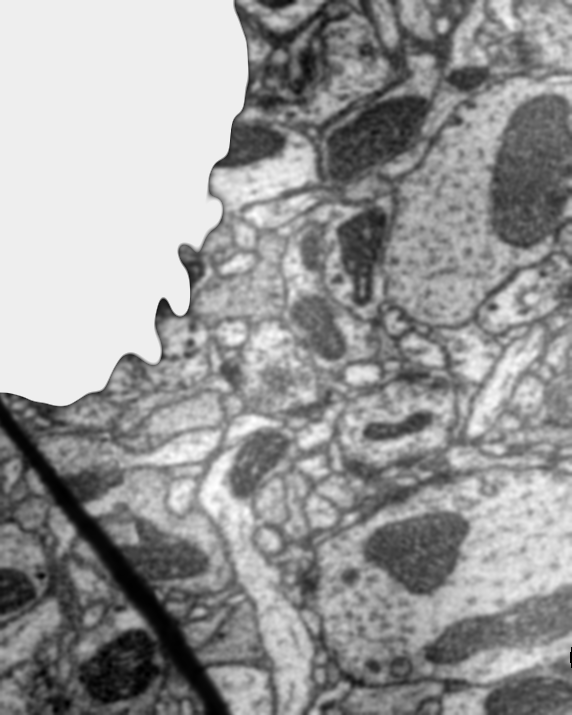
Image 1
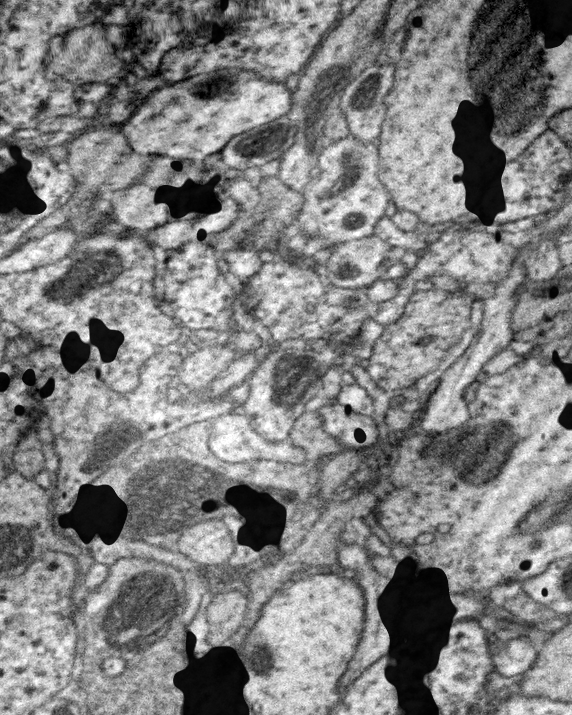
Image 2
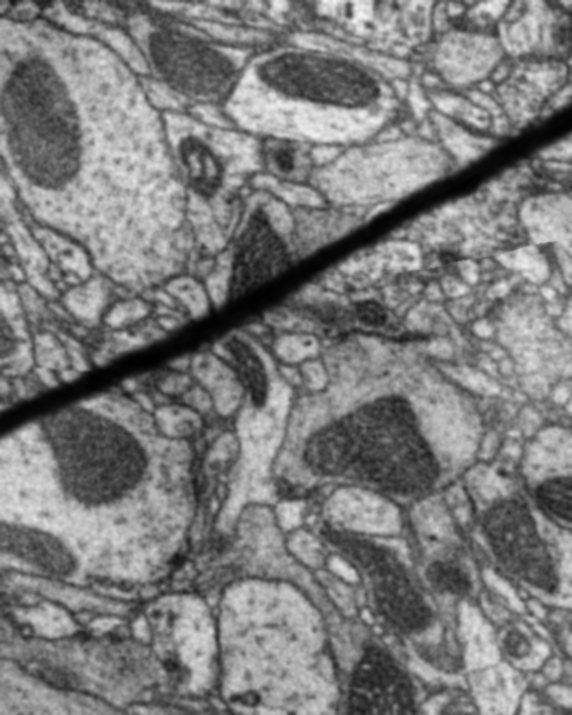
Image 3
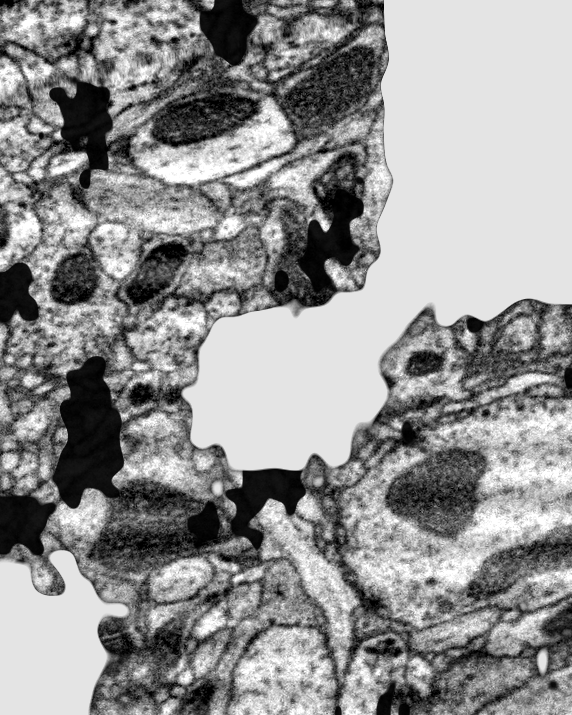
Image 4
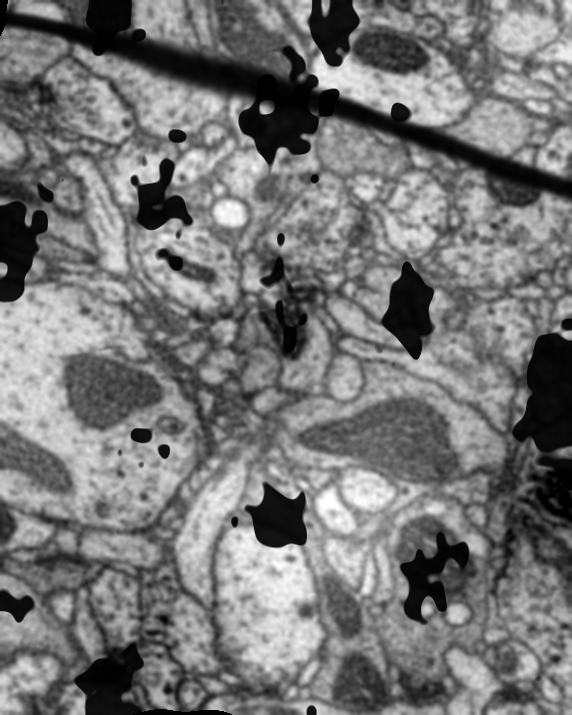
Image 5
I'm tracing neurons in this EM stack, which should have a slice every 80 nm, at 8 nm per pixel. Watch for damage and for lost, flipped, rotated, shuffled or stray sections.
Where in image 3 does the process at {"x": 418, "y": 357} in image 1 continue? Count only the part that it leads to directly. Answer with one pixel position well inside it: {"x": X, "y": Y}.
{"x": 123, "y": 314}

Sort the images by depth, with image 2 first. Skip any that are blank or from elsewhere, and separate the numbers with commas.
2, 5, 1, 4, 3

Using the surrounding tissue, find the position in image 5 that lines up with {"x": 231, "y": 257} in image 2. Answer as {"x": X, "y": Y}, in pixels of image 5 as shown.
{"x": 382, "y": 181}

